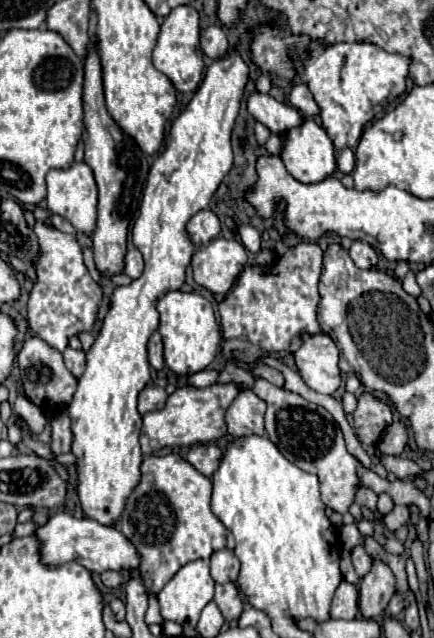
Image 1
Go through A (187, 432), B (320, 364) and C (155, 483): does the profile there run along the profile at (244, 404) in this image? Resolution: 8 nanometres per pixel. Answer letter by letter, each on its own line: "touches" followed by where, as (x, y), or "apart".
A: touches (225, 412)
B: apart
C: apart

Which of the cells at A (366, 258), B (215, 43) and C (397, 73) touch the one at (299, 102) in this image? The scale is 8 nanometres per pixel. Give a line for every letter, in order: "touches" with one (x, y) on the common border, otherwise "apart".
A: apart
B: apart
C: touches (312, 96)

